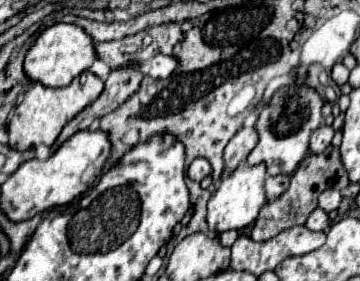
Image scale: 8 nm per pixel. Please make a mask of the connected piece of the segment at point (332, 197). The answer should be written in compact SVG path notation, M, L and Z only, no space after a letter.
M326 189L326 191L318 197L318 207L320 207L320 209L324 209L326 213L330 213L330 211L338 209L340 201L342 201L340 191L336 191L336 189Z

